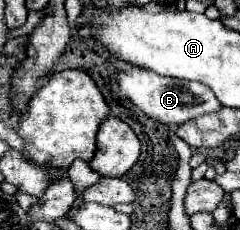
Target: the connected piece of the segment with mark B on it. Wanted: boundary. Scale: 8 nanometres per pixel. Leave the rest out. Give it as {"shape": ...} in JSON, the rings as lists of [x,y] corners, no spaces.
{"shape":[[[130,67],[128,71],[120,71],[120,89],[122,89],[122,95],[128,97],[136,107],[140,107],[148,117],[170,127],[186,123],[206,113],[214,113],[222,107],[216,95],[212,95],[212,89],[204,87],[198,81],[162,77],[162,75],[156,75],[154,71],[146,71],[140,67]]]}

